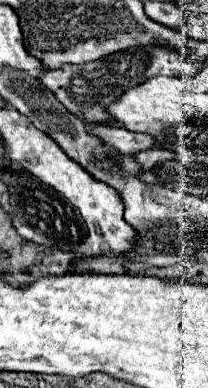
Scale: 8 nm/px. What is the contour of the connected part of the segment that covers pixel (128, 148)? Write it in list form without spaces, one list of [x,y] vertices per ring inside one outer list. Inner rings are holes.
[[[90,127],[104,143],[114,145],[122,153],[140,153],[154,147],[154,137],[144,133],[134,133],[124,127]]]

